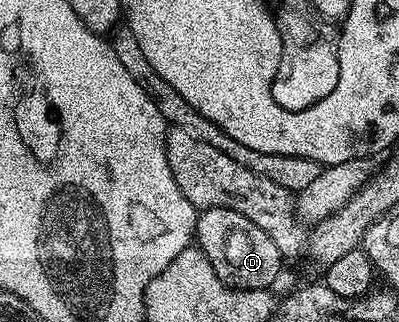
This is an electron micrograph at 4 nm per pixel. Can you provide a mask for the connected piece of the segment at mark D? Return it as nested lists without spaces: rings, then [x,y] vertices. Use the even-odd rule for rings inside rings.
[[[223,207],[206,209],[198,216],[196,244],[205,252],[205,258],[215,267],[219,279],[234,289],[270,288],[269,284],[281,273],[283,258],[279,247],[247,215],[239,215],[239,211],[231,211]]]

